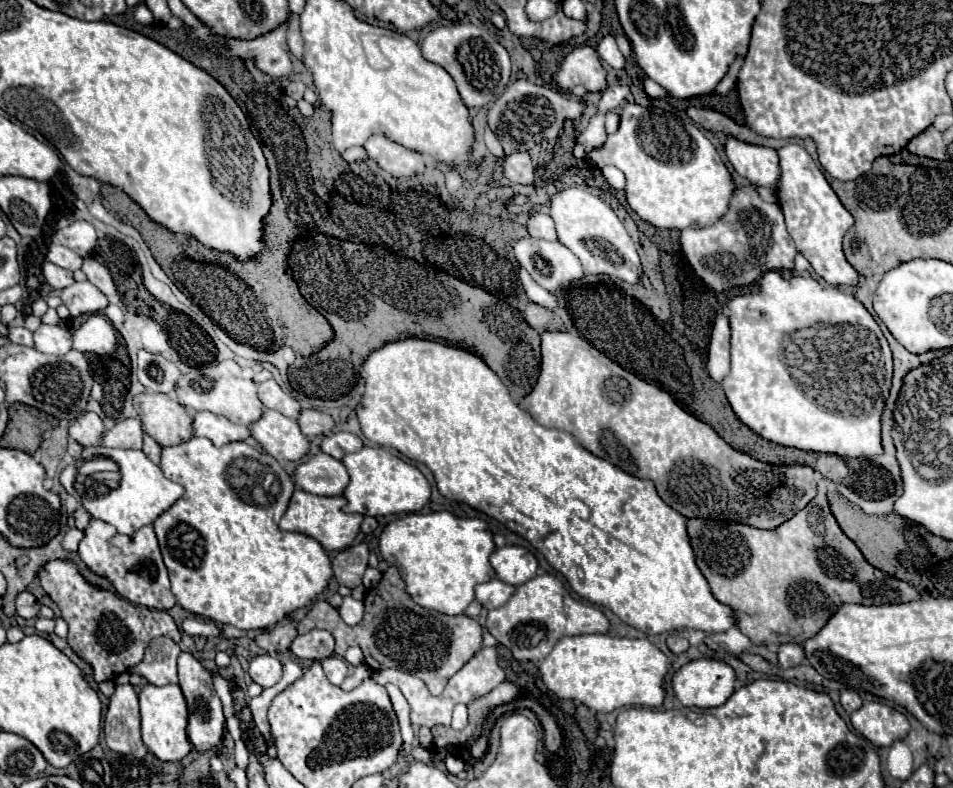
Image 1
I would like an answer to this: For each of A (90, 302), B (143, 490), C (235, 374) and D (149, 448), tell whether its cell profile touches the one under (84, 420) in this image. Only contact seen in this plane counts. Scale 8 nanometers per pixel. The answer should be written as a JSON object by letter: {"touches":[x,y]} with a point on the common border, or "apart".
{"A":"apart","B":{"touches":[92,446]},"C":"apart","D":"apart"}

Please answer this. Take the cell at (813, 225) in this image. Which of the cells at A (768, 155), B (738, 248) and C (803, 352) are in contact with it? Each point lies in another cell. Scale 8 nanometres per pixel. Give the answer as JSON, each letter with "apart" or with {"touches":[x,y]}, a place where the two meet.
{"A":{"touches":[779,169]},"B":{"touches":[786,227]},"C":{"touches":[828,282]}}

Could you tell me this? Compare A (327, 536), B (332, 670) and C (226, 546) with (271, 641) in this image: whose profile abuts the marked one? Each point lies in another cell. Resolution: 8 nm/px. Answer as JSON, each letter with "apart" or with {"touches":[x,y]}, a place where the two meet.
{"A":"apart","B":"apart","C":{"touches":[276,623]}}

